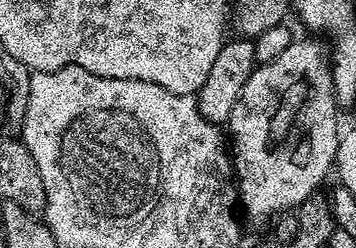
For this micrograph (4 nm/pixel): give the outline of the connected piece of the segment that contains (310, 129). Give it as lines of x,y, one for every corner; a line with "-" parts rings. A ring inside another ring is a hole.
294,40
287,48
287,52
281,53
275,60
258,65
252,76
247,80
247,84
243,84
243,92
239,96
239,100
235,100
235,108
231,112
231,116
227,123
227,129
233,133
233,142
231,138
231,161
235,171
239,206
246,219
249,217
253,222
265,222
269,218
269,222
286,212
292,211
294,208
300,206
303,200
307,200
311,195
318,193
320,186
317,185
319,185
328,174
331,174
335,166
337,144
339,141
337,110
339,111
339,103
337,97
333,94
333,72
331,69
331,62
327,57
327,50
324,50
319,43

